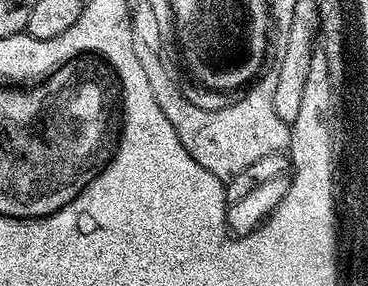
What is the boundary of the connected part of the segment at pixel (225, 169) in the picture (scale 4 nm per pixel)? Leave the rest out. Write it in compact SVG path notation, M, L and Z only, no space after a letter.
M143 48L139 57L139 66L143 66L143 74L147 74L147 82L151 82L151 94L155 94L155 102L163 114L167 114L167 122L175 126L175 134L179 134L179 142L183 142L183 150L203 166L215 178L227 182L239 170L251 166L266 154L285 152L289 146L289 125L275 114L275 85L273 72L261 80L261 88L249 96L249 100L241 100L237 108L229 108L229 112L197 112L193 104L185 104L173 88L169 88L169 76L161 72L161 64L157 64L157 56Z

